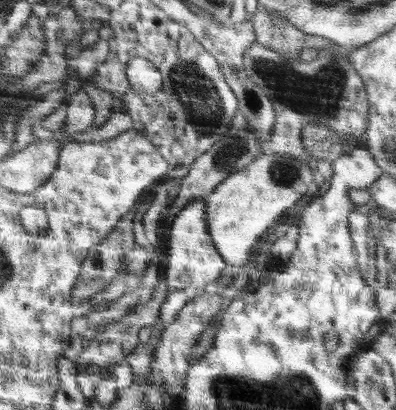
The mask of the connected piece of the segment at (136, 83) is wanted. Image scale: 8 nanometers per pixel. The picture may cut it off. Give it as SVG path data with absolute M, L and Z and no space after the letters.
M136 57L127 66L130 88L139 94L157 93L163 84L162 73L152 62Z

